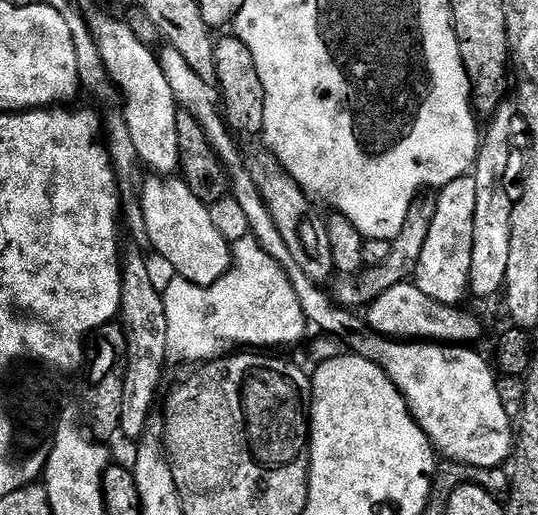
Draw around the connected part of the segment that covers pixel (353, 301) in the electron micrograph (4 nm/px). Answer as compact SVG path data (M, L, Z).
M420 196L413 201L408 209L406 224L402 224L402 232L391 241L390 256L376 265L365 265L359 274L353 275L337 273L330 283L332 301L345 308L367 308L375 302L382 292L394 288L398 284L409 281L415 275L418 264L422 260L422 248L426 248L426 236L430 236L430 224L434 220L436 211L435 197Z

